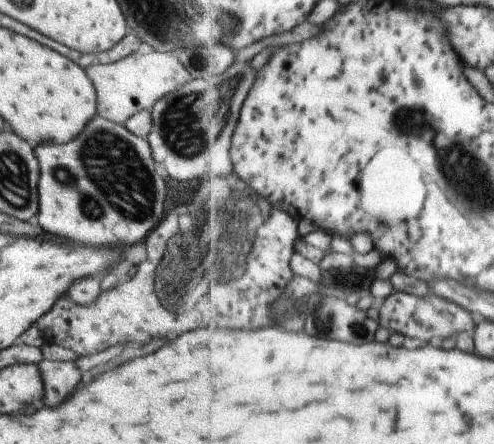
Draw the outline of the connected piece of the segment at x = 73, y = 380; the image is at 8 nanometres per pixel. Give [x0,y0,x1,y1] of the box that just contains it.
[39,360,81,405]

